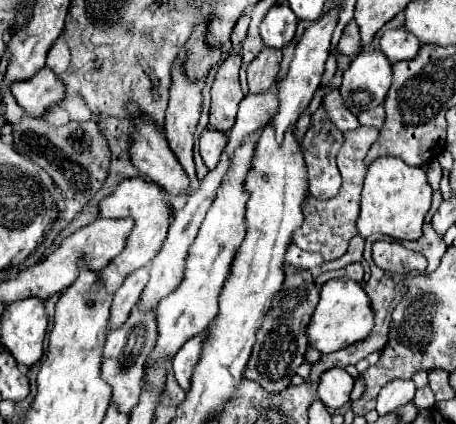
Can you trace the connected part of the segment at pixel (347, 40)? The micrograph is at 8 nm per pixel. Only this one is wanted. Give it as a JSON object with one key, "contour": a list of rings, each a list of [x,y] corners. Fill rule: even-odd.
{"contour":[[[353,19],[343,29],[343,35],[339,39],[337,51],[343,53],[343,55],[349,55],[349,57],[355,57],[361,51],[359,49],[359,29],[357,29],[357,23]]]}

